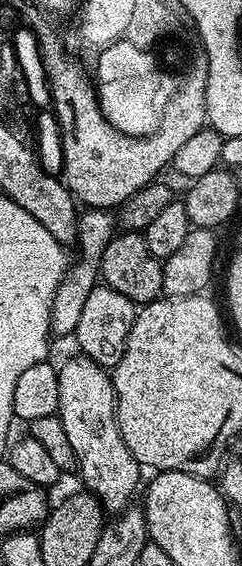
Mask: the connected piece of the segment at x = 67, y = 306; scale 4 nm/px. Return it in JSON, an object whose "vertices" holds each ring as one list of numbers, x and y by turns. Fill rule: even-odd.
{"vertices":[[88,208,77,217,75,245,80,246,80,260,69,265,67,272,64,273,62,284,58,284,58,292,54,296,54,304,52,305,53,335,75,335,78,316,82,316,82,308,86,304,86,299,90,297,93,288,98,285,102,256,117,233,118,222,111,209,97,210]]}

